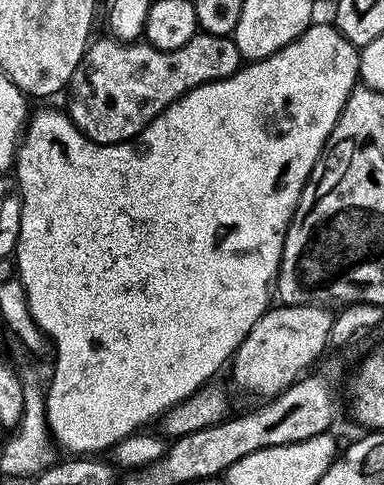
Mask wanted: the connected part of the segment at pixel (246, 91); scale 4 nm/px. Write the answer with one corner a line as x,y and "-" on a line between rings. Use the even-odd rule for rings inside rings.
311,25
311,27
310,27
310,28
308,28
308,30
307,30
307,31
306,31
306,32
305,32
305,33
304,33
304,34
302,34
302,35
301,35
301,36
300,36
300,37
299,37
299,38
298,38
298,39
297,39
297,40
296,40
296,41
292,41
292,45
288,45
288,46
287,46
287,47
285,47
285,48
284,48
284,49
280,49
280,53
276,53
276,54
275,54
275,55
273,55
273,56
272,56
272,57
268,57
268,58
267,58
267,59
261,59
261,61
259,61
259,63
250,63
250,64
249,64
249,65
246,65
246,66
243,66
243,68
242,68
242,70
240,70
240,71
238,71
238,72
237,72
237,73
235,73
235,75
233,75
233,76
232,76
232,77
228,77
228,78
227,78
227,79
225,79
225,80
224,80
224,81
216,81
216,82
215,82
215,83
209,83
209,84
208,84
208,85
204,85
204,86
203,86
203,87
201,87
201,88
200,88
200,89
196,89
196,90
195,90
195,91
193,91
193,92
192,92
192,93
188,93
188,94
187,94
187,95
185,95
185,97
184,97
184,98
182,98
182,99
181,99
181,100
180,100
180,101
176,101
176,102
175,102
175,103
174,103
174,104
172,104
172,106
170,106
170,107
169,107
169,109
167,109
167,111
165,111
165,113
163,113
163,114
162,114
162,116
160,116
160,118
159,118
159,119
157,119
157,120
156,120
156,121
152,121
152,125
151,125
151,126
150,126
150,127
149,127
149,128
148,128
148,129
144,129
144,133
140,133
140,134
139,134
139,135
137,135
137,137
136,137
136,138
134,138
134,139
131,139
131,140
130,140
130,142
129,142
129,143
121,143
121,144
120,144
120,145
119,145
119,147
102,147
102,146
101,146
101,145
99,145
99,144
98,144
98,143
93,143
93,142
92,142
92,141
91,141
91,139
89,139
89,138
88,138
88,137
84,137
84,133
80,133
80,129
79,129
79,128
78,128
78,126
77,126
77,125
75,125
75,123
74,123
74,122
73,122
73,121
71,121
71,120
70,120
70,116
69,116
69,114
66,114
66,113
63,113
63,112
62,112
62,115
61,115
61,113
60,113
60,112
58,112
58,111
42,111
42,112
40,112
40,113
39,113
39,115
38,115
38,116
36,116
36,117
35,117
35,119
34,119
34,116
33,116
33,118
31,118
31,119
30,119
30,120
29,120
29,123
28,123
28,126
27,126
27,128
26,128
26,130
25,130
25,132
24,132
24,134
23,134
23,136
22,136
22,145
21,145
21,147
19,147
19,148
18,148
18,162
17,162
17,164
16,164
16,176
17,176
17,175
18,175
18,185
17,185
17,181
16,181
16,187
17,187
17,190
18,190
18,191
19,191
19,192
20,192
20,198
21,198
21,203
22,203
22,224
21,224
21,225
20,225
20,235
19,235
19,243
18,243
18,247
17,247
17,250
16,250
16,260
17,260
17,259
18,259
18,273
16,273
16,275
17,275
17,278
18,278
18,279
19,279
19,280
21,280
21,283
22,283
22,285
23,285
23,287
24,287
24,289
25,289
25,290
26,290
26,305
27,305
27,308
28,308
28,315
29,315
29,318
30,318
30,319
31,319
31,320
32,320
32,323
33,323
33,326
34,326
34,323
35,323
35,325
36,325
36,326
38,326
38,327
39,327
39,329
40,329
40,330
42,330
42,331
43,331
43,333
44,333
44,334
46,334
46,335
43,335
43,336
45,336
45,338
46,338
46,339
47,339
47,340
49,340
49,342
51,342
51,343
53,343
53,345
54,345
54,347
55,347
55,349
56,349
56,353
57,353
57,354
58,354
58,356
57,356
57,357
56,357
56,359
55,359
55,361
54,361
54,363
53,363
53,364
52,364
52,370
54,370
54,380
52,380
52,381
51,381
51,383
50,383
50,381
49,381
49,383
48,383
48,390
47,390
47,392
46,392
46,405
47,405
47,421
48,421
48,423
49,423
49,427
50,427
50,434
52,434
52,435
53,435
53,438
54,438
54,439
55,439
55,440
56,440
56,443
57,443
57,446
58,446
58,447
59,447
59,448
61,448
61,450
62,450
62,447
63,447
63,449
64,449
64,450
66,450
66,451
71,451
71,452
70,452
70,453
69,453
69,454
70,454
70,455
71,455
71,456
74,456
74,457
98,457
98,456
101,456
101,455
102,455
102,454
103,454
103,453
105,453
105,452
107,452
107,451
108,451
108,450
109,450
109,449
110,449
110,448
111,448
111,447
114,447
114,446
116,446
116,445
117,445
117,444
118,444
118,443
120,443
120,442
122,442
122,441
124,441
124,440
125,440
125,439
128,439
128,438
132,438
132,437
133,437
133,436
134,436
134,435
137,435
137,434
139,434
139,432
141,432
141,431
142,431
142,430
143,430
143,429
146,429
146,428
149,428
149,427
146,427
146,426
148,426
148,425
149,425
149,423
154,423
154,422
156,422
156,421
157,421
157,419
158,419
158,422
159,422
159,420
161,420
161,419
162,419
162,418
163,418
163,417
164,417
164,416
165,416
165,415
166,415
166,414
168,414
168,413
169,413
169,411
170,411
170,410
171,410
171,409
173,409
173,407
175,407
175,406
176,406
176,405
180,405
180,404
181,404
181,403
183,403
183,402
184,402
184,401
188,401
188,400
189,400
189,399
191,399
191,398
192,398
192,396
193,396
193,395
195,395
195,393
196,393
196,392
197,392
197,391
200,391
200,390
202,390
202,388
203,388
203,387
205,387
205,386
207,386
207,384
209,384
209,383
210,383
210,382
211,382
211,380
213,380
213,379
210,379
210,378
212,378
212,377
213,377
213,375
214,375
214,374
216,374
216,373
217,373
217,371
218,371
218,370
220,370
220,369
221,369
221,367
222,367
222,366
224,366
224,365
225,365
225,363
226,363
226,366
227,366
227,364
229,364
229,363
230,363
230,362
231,362
231,360
233,360
233,358
234,358
234,356
235,356
235,355
236,355
236,353
237,353
237,351
238,351
238,350
239,350
239,349
240,349
240,347
241,347
241,345
242,345
242,342
244,342
244,340
245,340
245,339
246,339
246,338
247,338
247,337
248,337
248,335
249,335
249,334
250,334
250,333
252,333
252,331
253,331
253,329
254,329
254,326
255,326
255,325
256,325
256,324
257,324
257,323
258,323
258,322
259,322
259,321
260,321
260,320
261,320
261,319
262,319
262,318
263,318
263,317
265,317
265,315
266,315
266,313
267,313
267,312
268,312
268,311
270,311
270,310
271,310
271,307
272,307
272,303
270,303
270,298
271,298
271,299
272,299
272,300
273,300
273,299
274,299
274,298
275,298
275,295
276,295
276,284
277,284
277,282
278,282
278,274
279,274
279,273
280,273
280,265
281,265
281,264
282,264
282,254
283,254
283,253
284,253
284,241
285,241
285,240
286,240
286,234
287,234
287,233
288,233
288,229
289,229
289,228
290,228
290,223
291,223
291,221
293,221
293,219
294,219
294,214
295,214
295,213
296,213
296,209
297,209
297,208
298,208
298,206
299,206
299,205
300,205
300,197
301,197
301,196
302,196
302,194
303,194
303,193
304,193
304,189
305,189
305,188
306,188
306,186
307,186
307,185
308,185
308,181
309,181
309,180
310,180
310,178
311,178
311,177
312,177
312,173
313,173
313,172
314,172
314,170
315,170
315,169
316,169
316,165
317,165
317,164
318,164
318,162
319,162
319,161
320,161
320,157
321,157
321,156
322,156
322,154
323,154
323,153
324,153
324,149
325,149
325,148
326,148
326,146
327,146
327,145
328,145
328,141
329,141
329,140
330,140
330,138
331,138
331,137
332,137
332,133
333,133
333,132
334,132
334,130
335,130
335,129
336,129
336,125
337,125
337,124
338,124
338,122
339,122
339,121
340,121
340,117
341,117
341,116
342,116
342,114
343,114
343,113
344,113
344,109
345,109
345,108
346,108
346,106
347,106
347,105
348,105
348,101
349,101
349,100
350,100
350,95
351,95
351,93
353,93
353,91
354,91
354,89
355,89
355,87
357,87
357,86
359,86
359,83
360,83
360,76
359,76
359,74
358,74
358,60
359,60
359,58
360,58
360,51
359,51
359,48
357,48
357,47
353,47
353,45
352,45
352,44
351,44
351,43
350,43
350,42
349,42
349,41
347,41
347,40
346,40
346,38
344,38
344,37
343,37
343,35
342,35
342,34
341,34
341,33
339,33
339,32
338,32
338,28
337,28
337,27
335,27
335,26
333,26
333,25
327,25
327,27
318,27
318,26
319,26
319,25

